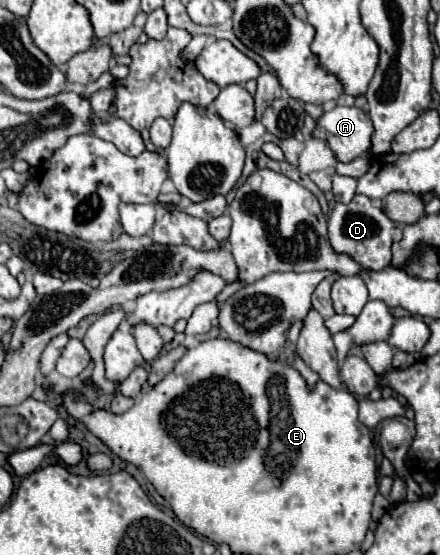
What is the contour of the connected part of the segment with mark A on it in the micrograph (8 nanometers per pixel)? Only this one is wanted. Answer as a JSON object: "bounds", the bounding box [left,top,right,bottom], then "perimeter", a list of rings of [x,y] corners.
{"bounds":[312,105,374,163],"perimeter":[[[336,105],[334,109],[322,113],[322,117],[316,121],[312,137],[324,139],[328,143],[328,147],[332,149],[334,157],[340,163],[350,163],[350,161],[354,161],[356,157],[360,157],[362,153],[366,153],[370,149],[370,137],[372,137],[372,133],[374,133],[372,119],[370,119],[370,115],[364,109]]]}

